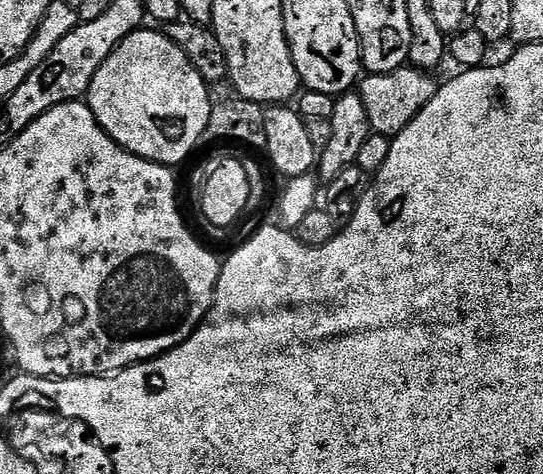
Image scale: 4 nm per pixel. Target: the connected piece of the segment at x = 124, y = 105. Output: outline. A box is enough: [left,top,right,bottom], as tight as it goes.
[85,27,213,167]

